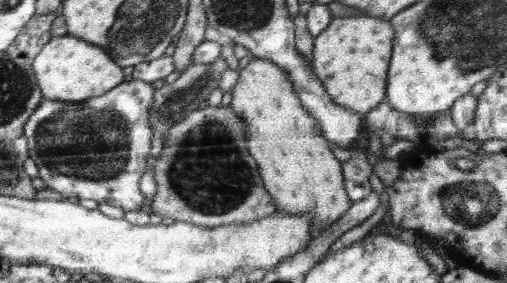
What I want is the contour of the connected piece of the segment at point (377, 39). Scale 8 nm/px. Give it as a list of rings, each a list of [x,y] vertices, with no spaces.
[[[334,16],[331,24],[314,38],[313,66],[317,78],[329,86],[335,102],[362,115],[372,112],[385,96],[385,78],[391,66],[393,26],[373,16]]]

